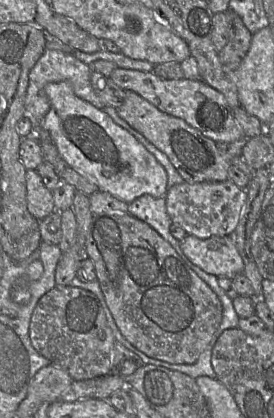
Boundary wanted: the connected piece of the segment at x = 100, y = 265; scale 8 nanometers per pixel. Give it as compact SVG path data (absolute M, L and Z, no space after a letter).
M130 213L94 215L86 241L86 254L94 263L97 280L100 283L107 306L121 334L129 343L148 357L170 364L190 365L198 360L221 324L223 307L213 290L184 263L176 250L156 230Z

